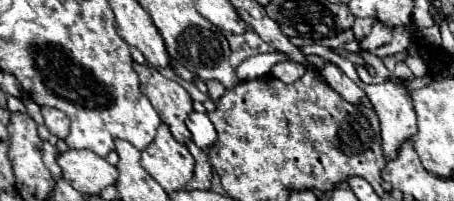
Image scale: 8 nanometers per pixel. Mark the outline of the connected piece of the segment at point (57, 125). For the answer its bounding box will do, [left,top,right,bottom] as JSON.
[42,106,70,138]

